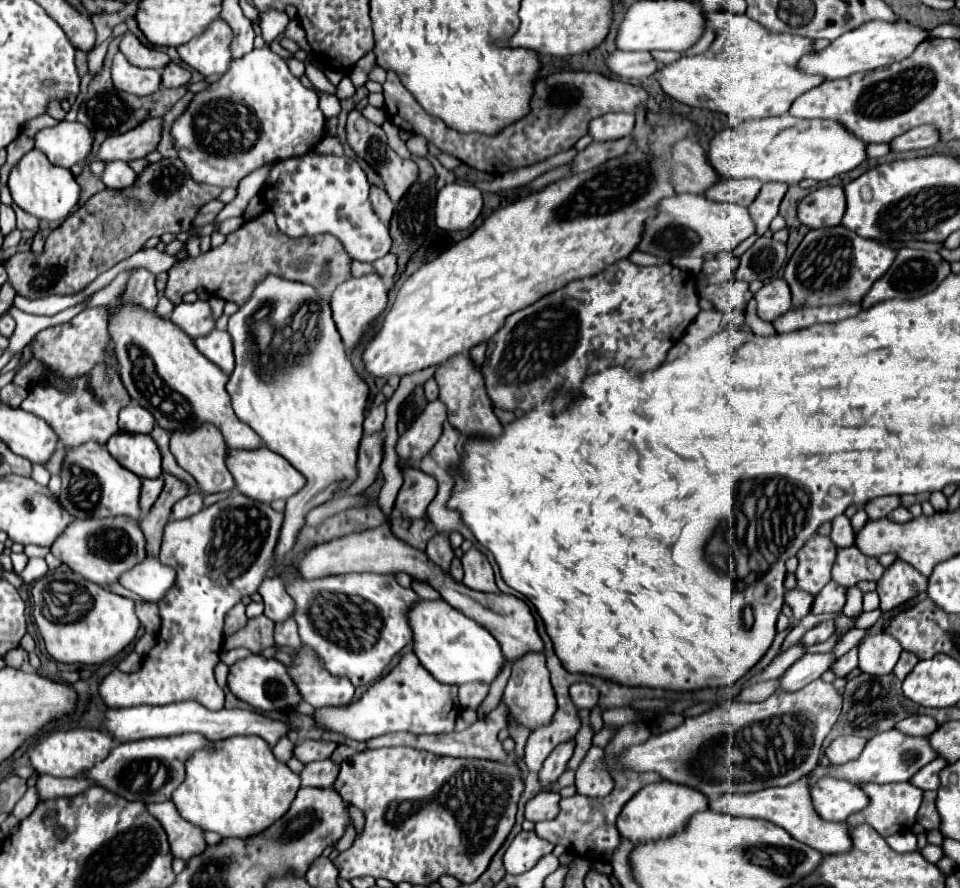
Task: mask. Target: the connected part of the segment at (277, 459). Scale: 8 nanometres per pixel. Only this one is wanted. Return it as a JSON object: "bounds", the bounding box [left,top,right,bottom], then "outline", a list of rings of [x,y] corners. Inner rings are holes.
{"bounds":[228,447,306,503],"outline":[[[262,447],[254,451],[244,449],[230,449],[228,453],[228,469],[232,469],[232,475],[236,477],[236,489],[260,503],[272,503],[276,499],[290,499],[298,491],[306,487],[306,477],[292,467],[284,457],[276,455],[274,451]]]}

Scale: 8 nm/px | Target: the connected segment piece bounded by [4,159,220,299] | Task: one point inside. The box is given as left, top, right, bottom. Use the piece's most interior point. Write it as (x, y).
(112, 225)

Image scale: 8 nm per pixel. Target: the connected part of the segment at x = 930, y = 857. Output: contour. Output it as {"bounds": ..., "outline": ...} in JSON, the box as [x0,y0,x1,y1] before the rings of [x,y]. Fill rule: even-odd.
{"bounds":[920,843,942,863],"outline":[[[928,843],[920,853],[922,853],[924,859],[930,861],[930,863],[938,863],[940,857],[942,857],[942,849],[940,849],[938,845],[932,845],[932,843]]]}

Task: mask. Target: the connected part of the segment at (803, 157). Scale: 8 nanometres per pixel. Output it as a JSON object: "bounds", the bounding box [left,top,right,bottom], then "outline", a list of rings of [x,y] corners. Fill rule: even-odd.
{"bounds":[706,115,866,183],"outline":[[[790,115],[750,119],[740,129],[724,129],[716,133],[706,151],[706,159],[718,177],[742,179],[754,177],[762,183],[800,183],[802,179],[828,181],[836,175],[852,171],[866,159],[866,143],[848,133],[840,123],[822,119],[796,119]]]}

